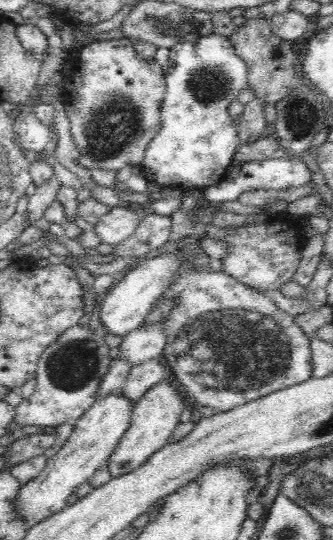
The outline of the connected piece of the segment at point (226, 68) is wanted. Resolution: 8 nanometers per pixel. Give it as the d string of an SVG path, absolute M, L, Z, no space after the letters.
M217 34L180 43L169 50L170 63L168 73L165 74L167 93L162 105L160 131L148 144L140 166L141 175L148 183L166 188L183 191L203 189L228 178L232 171L234 154L241 141L228 109L234 101L238 101L240 91L248 88L248 66L236 54L230 39Z

